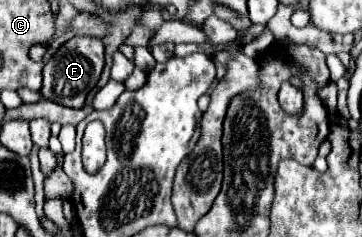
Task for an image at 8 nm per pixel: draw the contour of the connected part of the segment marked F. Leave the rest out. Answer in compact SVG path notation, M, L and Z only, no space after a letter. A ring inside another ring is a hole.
M74 36L64 42L58 52L44 64L44 82L40 94L52 102L58 102L68 108L82 108L88 92L96 86L104 68L104 44L98 38Z

